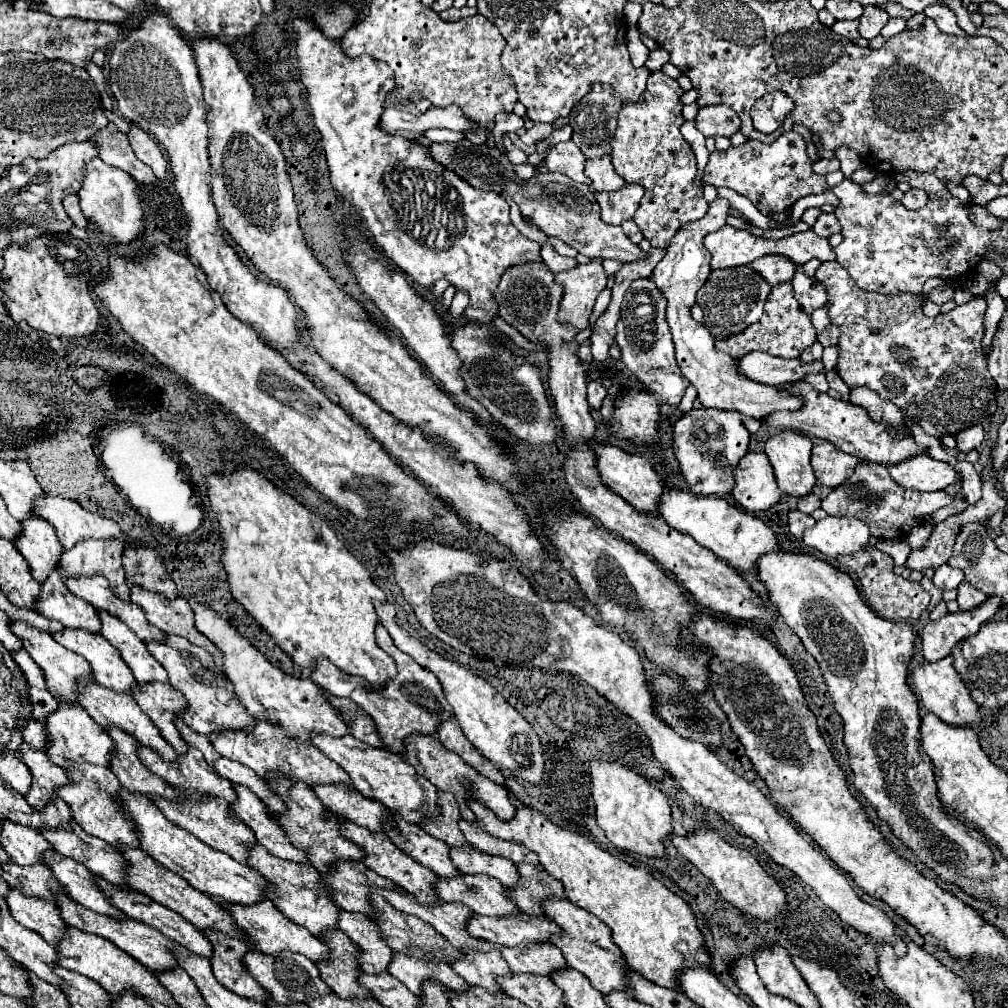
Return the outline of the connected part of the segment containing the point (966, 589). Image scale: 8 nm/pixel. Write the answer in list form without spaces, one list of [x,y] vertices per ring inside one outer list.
[[[963,582],[957,588],[957,604],[959,604],[959,610],[973,610],[979,604],[983,604],[985,600],[987,600],[987,596],[981,590],[973,588],[969,582]]]

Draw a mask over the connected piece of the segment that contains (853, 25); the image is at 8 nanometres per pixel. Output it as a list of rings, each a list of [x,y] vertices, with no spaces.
[[[841,20],[841,22],[835,22],[831,26],[831,30],[835,34],[841,34],[845,38],[849,38],[851,42],[855,42],[859,38],[859,32],[857,32],[857,26],[859,26],[859,20]]]

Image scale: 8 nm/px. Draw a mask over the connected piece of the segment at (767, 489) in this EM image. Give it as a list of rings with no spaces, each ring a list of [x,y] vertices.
[[[747,452],[733,472],[733,498],[749,512],[767,510],[781,498],[773,470],[763,452]]]

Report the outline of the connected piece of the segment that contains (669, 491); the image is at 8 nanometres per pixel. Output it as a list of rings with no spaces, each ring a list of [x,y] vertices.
[[[665,484],[665,492],[661,494],[657,510],[671,528],[693,536],[697,544],[709,548],[715,556],[741,570],[755,572],[757,558],[761,554],[781,550],[769,526],[765,526],[759,518],[731,506],[719,496],[695,496],[693,492],[683,492]]]

